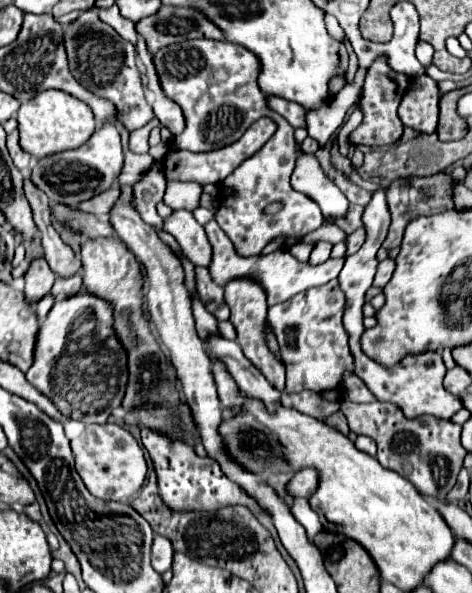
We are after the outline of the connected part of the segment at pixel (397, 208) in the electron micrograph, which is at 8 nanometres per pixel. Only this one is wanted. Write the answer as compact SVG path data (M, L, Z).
M435 174L435 176L427 176L427 178L413 178L413 180L397 180L395 184L391 184L387 188L387 206L391 212L391 228L389 234L383 242L385 250L393 250L401 244L403 238L403 230L405 226L417 218L417 216L431 216L437 212L445 212L449 208L453 208L453 200L447 194L447 186L451 186L451 176L445 174Z

